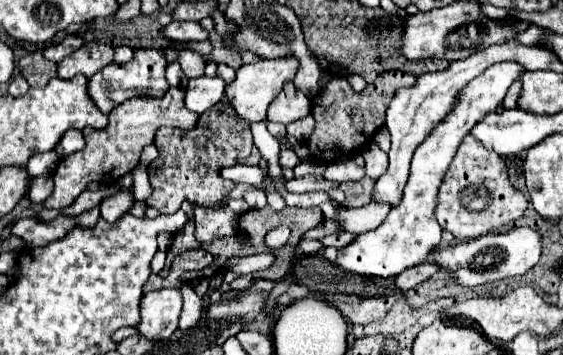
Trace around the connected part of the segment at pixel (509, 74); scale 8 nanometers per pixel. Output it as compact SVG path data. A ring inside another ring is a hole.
M499 62L495 66L489 66L479 78L475 78L473 82L467 84L467 88L463 88L463 94L459 96L459 106L455 106L455 110L451 110L451 114L447 114L445 120L439 122L433 128L433 132L415 150L409 182L403 190L401 202L391 208L391 212L387 214L385 222L379 228L359 234L349 246L339 250L337 264L341 268L363 276L395 278L403 270L429 260L433 250L439 248L441 244L443 230L435 218L435 208L437 208L439 186L443 184L445 172L463 138L471 132L471 128L477 122L481 122L489 112L493 112L503 102L509 86L523 72L525 68L519 62Z

